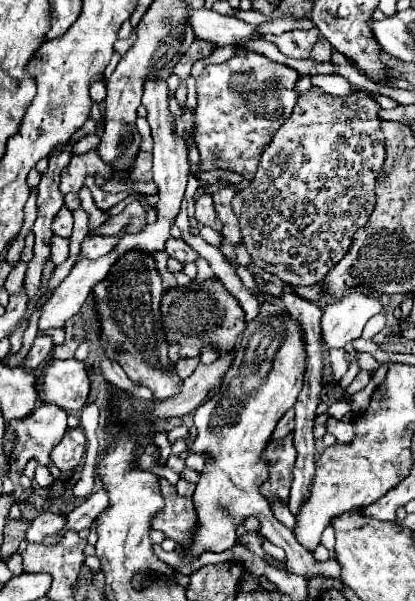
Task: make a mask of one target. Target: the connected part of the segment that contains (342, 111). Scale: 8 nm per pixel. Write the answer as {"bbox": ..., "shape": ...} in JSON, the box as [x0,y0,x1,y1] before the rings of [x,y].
{"bbox":[234,88,384,286],"shape":[[[356,88],[358,92],[350,94],[350,96],[344,96],[344,98],[338,98],[338,96],[330,96],[330,94],[310,94],[310,92],[304,92],[298,96],[298,102],[294,106],[294,112],[292,116],[288,118],[288,122],[284,122],[284,126],[280,126],[280,130],[276,132],[276,136],[272,138],[272,142],[264,148],[262,156],[260,156],[260,166],[258,166],[258,172],[254,176],[254,180],[250,182],[248,188],[242,188],[236,198],[234,198],[234,210],[236,210],[236,216],[240,220],[240,234],[242,234],[242,242],[244,246],[248,248],[248,254],[252,256],[252,262],[256,266],[260,266],[262,270],[270,272],[270,274],[276,274],[280,280],[284,280],[286,284],[290,286],[314,286],[318,282],[322,282],[322,278],[328,274],[328,270],[340,262],[340,258],[348,252],[350,244],[352,244],[352,236],[356,234],[356,230],[360,226],[364,226],[374,210],[374,182],[376,182],[376,176],[380,174],[382,170],[382,164],[384,164],[384,134],[380,130],[380,118],[378,118],[378,102],[372,100],[368,96],[366,90],[360,90]]]}

